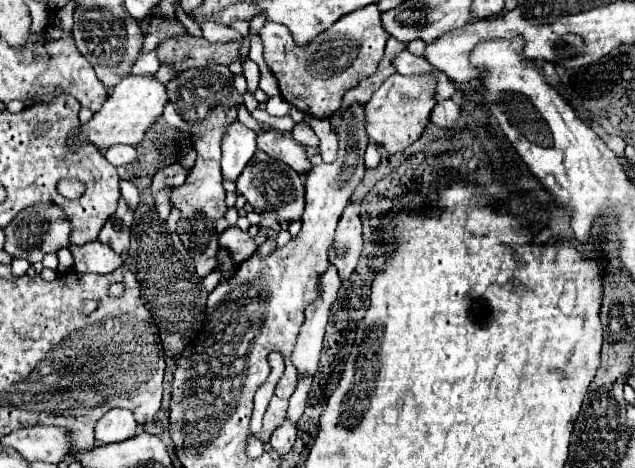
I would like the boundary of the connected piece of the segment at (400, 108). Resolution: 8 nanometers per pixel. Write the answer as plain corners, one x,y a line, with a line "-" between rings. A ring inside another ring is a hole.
426,72
424,76
400,76
392,74
370,98
370,102
364,106
366,110
366,134
370,140
374,140
378,146
384,146
388,154
402,152
406,146
416,142
424,128
430,122
430,112
436,104
434,100
436,90
436,76
432,72

